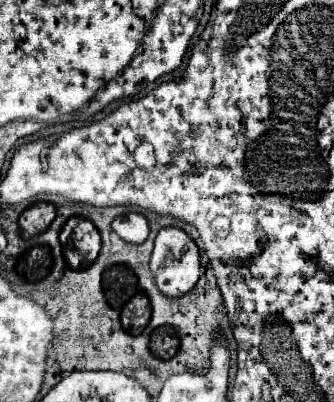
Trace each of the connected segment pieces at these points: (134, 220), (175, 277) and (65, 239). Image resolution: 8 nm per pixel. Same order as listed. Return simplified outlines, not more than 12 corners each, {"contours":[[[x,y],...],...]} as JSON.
{"contours":[[[124,214],[112,230],[130,244],[148,238],[148,220],[142,214]],[[178,228],[154,240],[150,270],[168,298],[200,278],[194,240]],[[70,218],[60,244],[70,268],[92,266],[100,234],[86,218]]]}

